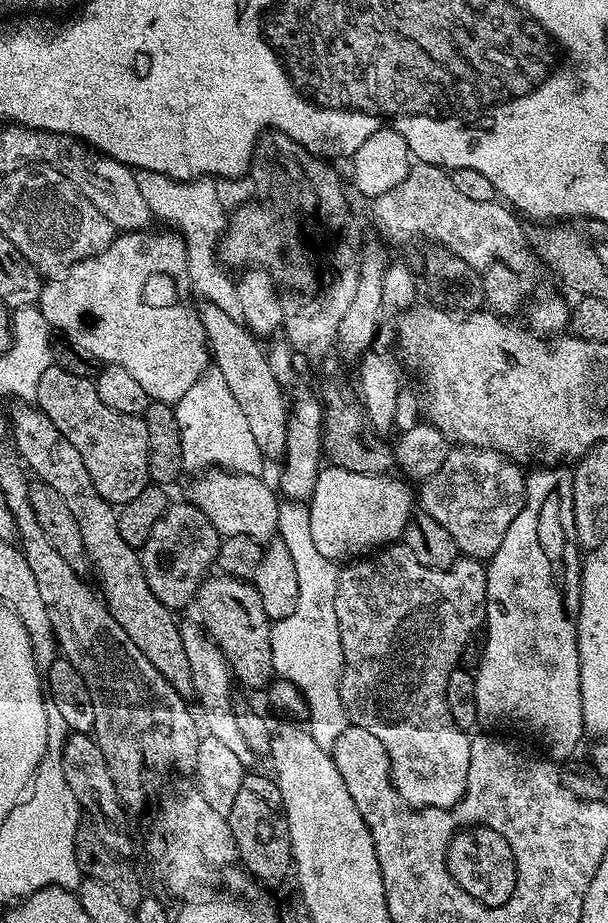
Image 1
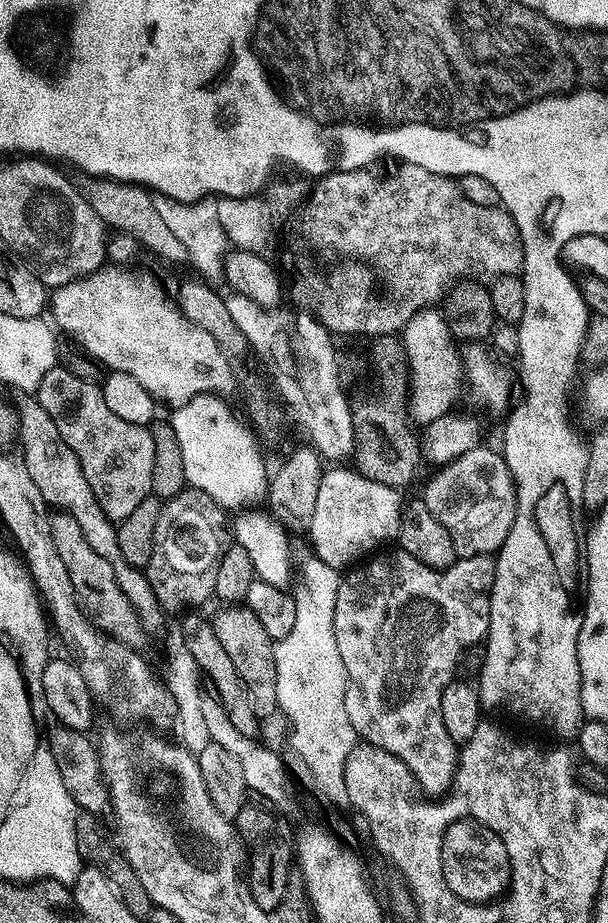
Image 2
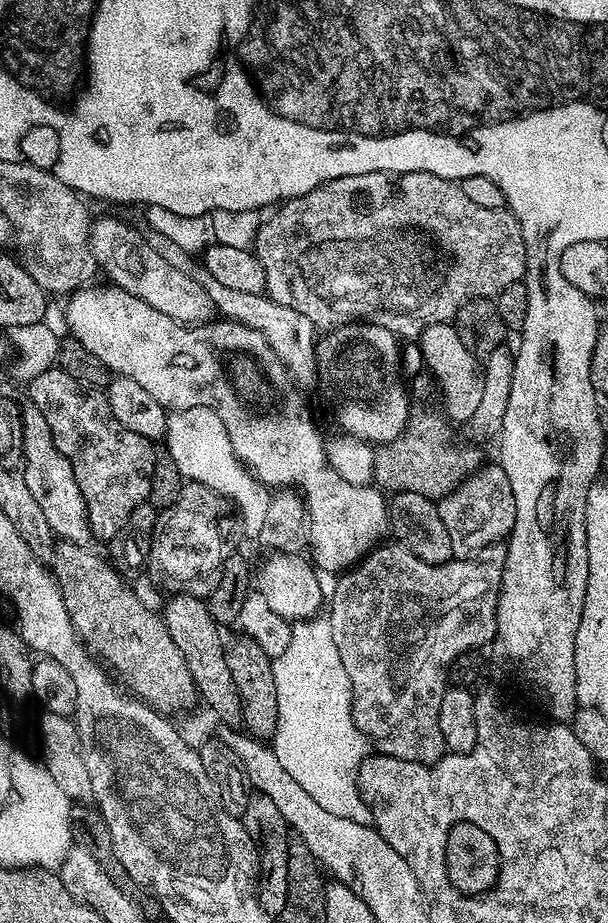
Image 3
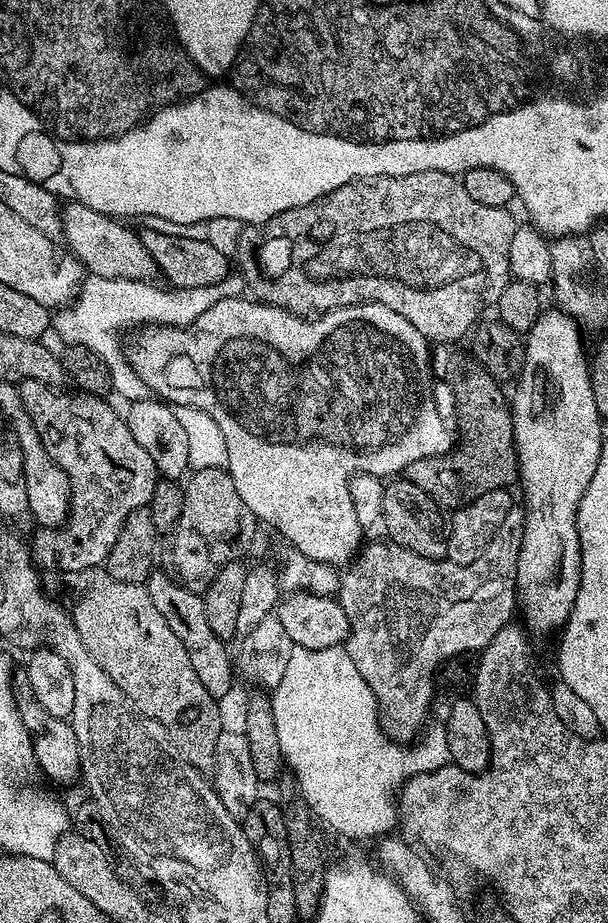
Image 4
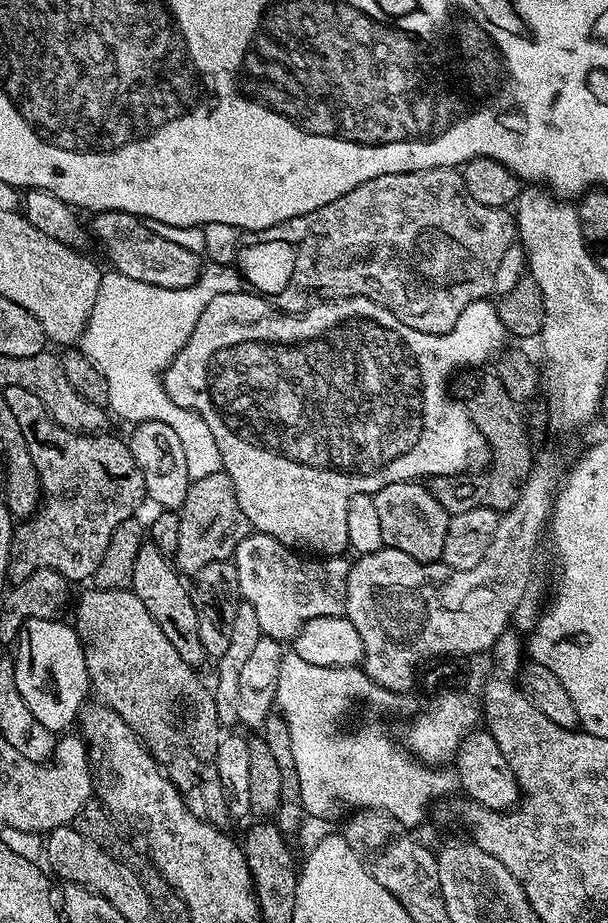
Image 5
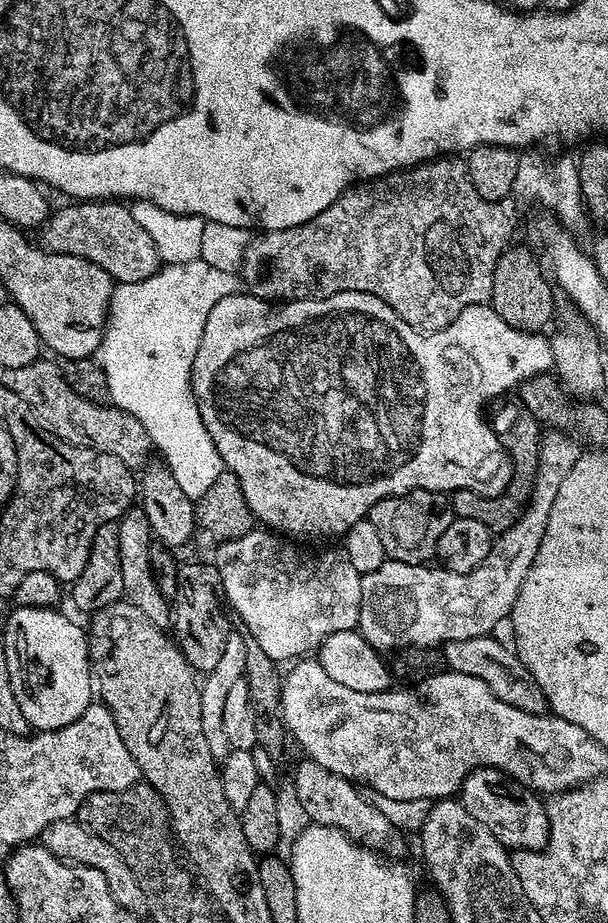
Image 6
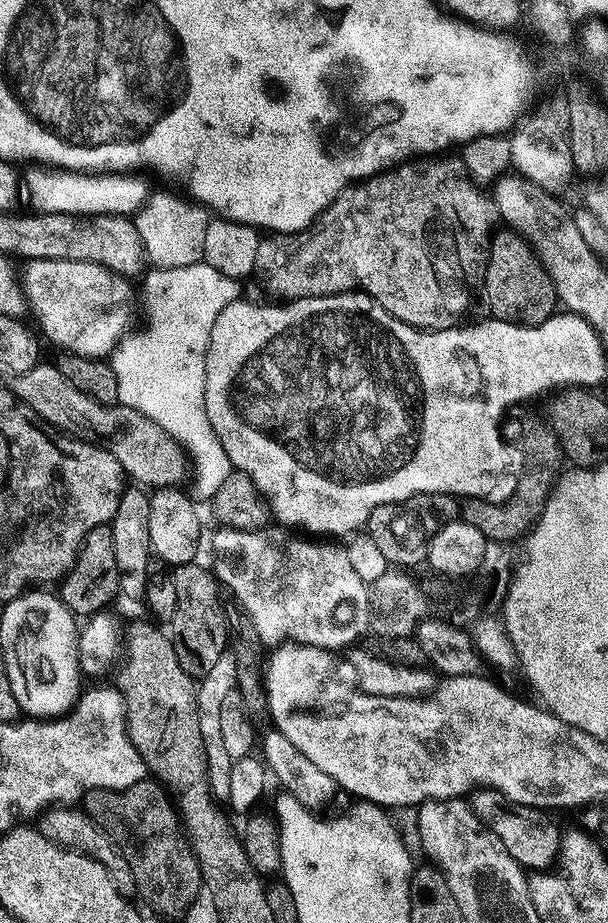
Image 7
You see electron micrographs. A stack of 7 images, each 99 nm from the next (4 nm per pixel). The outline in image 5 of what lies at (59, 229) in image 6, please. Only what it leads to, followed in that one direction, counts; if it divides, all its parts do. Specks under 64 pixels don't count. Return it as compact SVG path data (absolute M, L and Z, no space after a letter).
M98 212L91 219L92 232L104 243L108 260L115 271L138 282L166 288L188 288L199 279L202 273L201 253L166 242L166 238L158 238L158 234L149 230L141 217L131 216L128 212Z

